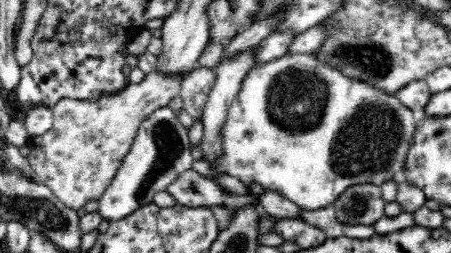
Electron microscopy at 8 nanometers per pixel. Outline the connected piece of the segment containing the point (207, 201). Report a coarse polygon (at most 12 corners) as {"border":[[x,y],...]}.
{"border":[[192,168],[166,188],[189,207],[260,209],[259,196],[229,193]]}

